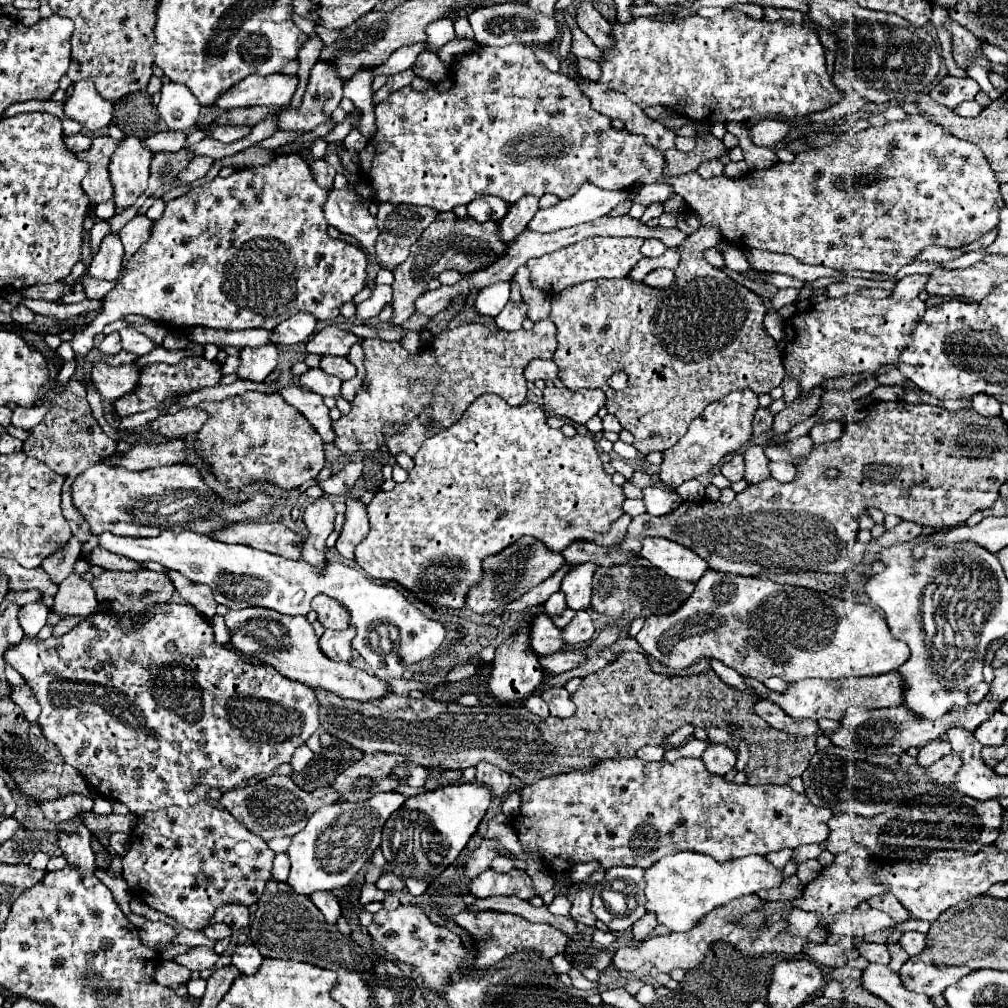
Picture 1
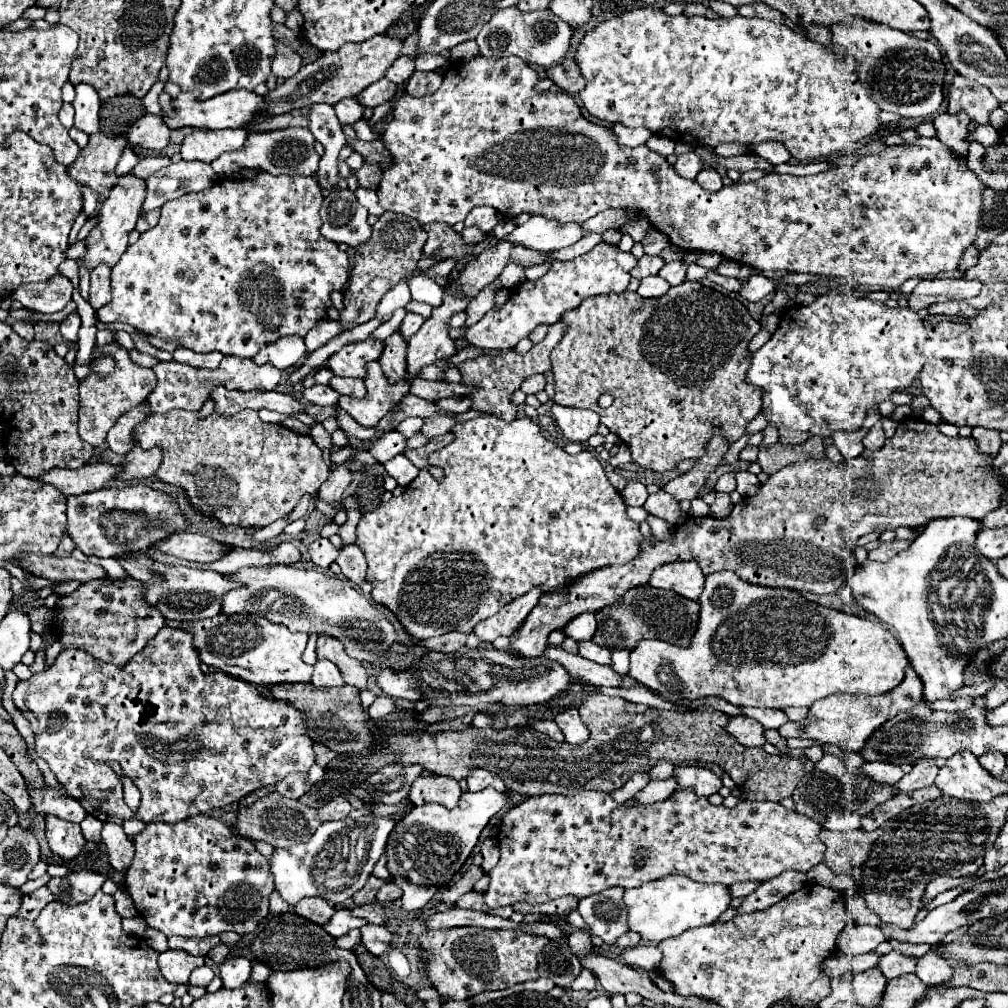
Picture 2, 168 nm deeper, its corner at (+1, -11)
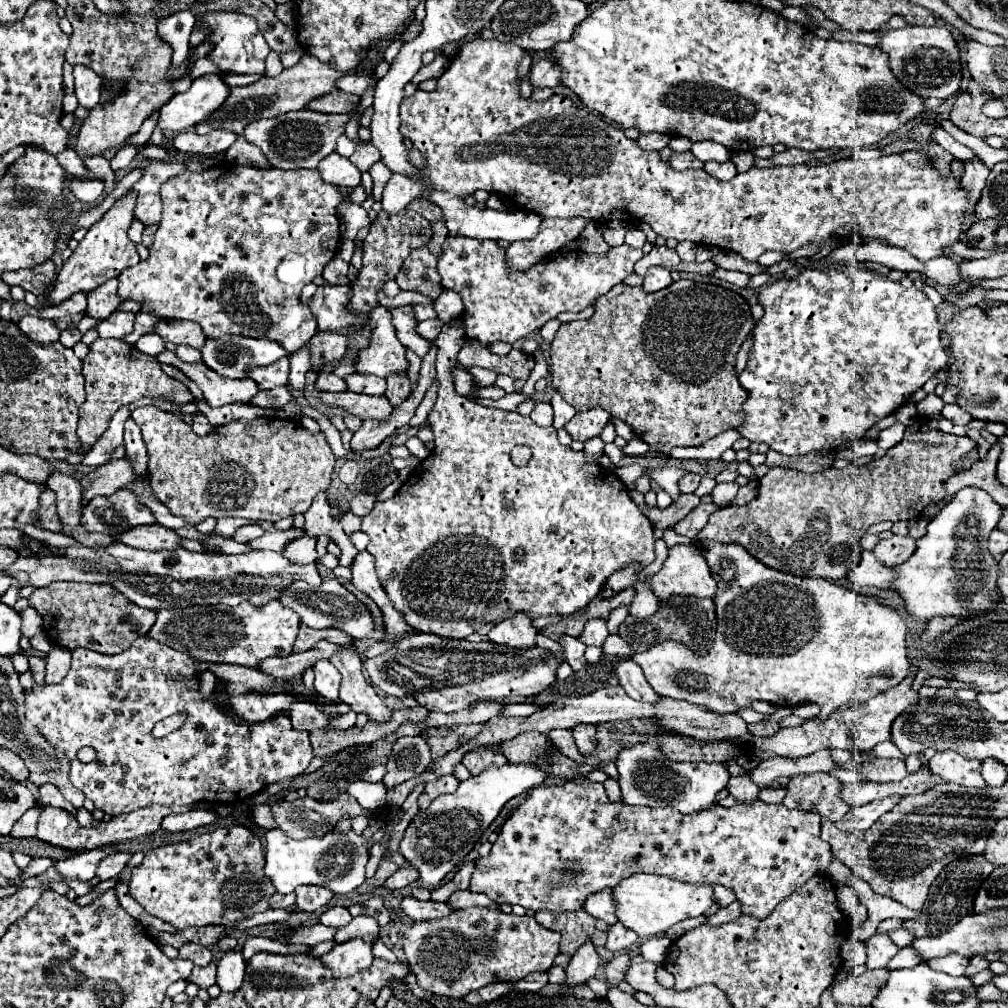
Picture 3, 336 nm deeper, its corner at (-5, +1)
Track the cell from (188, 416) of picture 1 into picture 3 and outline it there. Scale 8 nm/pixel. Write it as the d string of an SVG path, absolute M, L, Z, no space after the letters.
M126 457L112 461L108 465L96 467L84 479L80 479L82 505L86 507L96 495L108 497L132 481L136 481L136 475L132 471L132 465L126 461Z

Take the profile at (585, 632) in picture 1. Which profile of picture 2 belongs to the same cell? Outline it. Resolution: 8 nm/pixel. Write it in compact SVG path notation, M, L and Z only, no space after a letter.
M578 641L578 653L590 661L596 661L596 663L602 663L602 665L608 665L610 663L610 651L596 645L594 641Z

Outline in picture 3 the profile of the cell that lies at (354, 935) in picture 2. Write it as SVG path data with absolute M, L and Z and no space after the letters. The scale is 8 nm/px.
M322 923L318 925L312 925L312 927L296 927L296 931L292 933L288 945L308 945L308 947L314 947L322 941L330 941L334 937L336 929L332 927L326 927Z

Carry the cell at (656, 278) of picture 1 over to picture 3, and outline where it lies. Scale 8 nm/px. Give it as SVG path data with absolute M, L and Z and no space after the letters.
M652 267L652 269L648 269L642 287L648 293L656 293L660 289L666 289L670 283L672 283L670 271L664 271L664 267Z

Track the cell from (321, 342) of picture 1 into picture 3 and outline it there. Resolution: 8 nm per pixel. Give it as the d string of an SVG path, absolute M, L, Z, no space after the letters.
M376 305L376 309L370 311L370 321L374 323L376 331L372 331L370 345L358 351L356 371L378 377L388 377L396 371L406 373L410 367L406 359L406 347L396 337L390 311L382 305Z

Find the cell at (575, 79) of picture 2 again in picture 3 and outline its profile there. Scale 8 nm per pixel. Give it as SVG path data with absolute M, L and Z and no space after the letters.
M540 59L532 71L530 71L530 85L536 87L536 89L542 89L542 87L556 87L560 85L560 67L556 67L556 63L552 59Z

